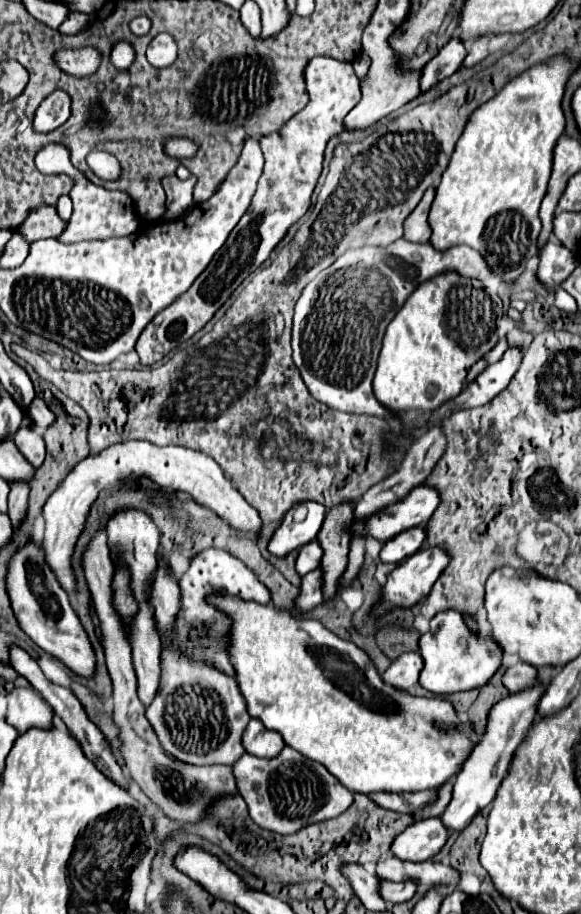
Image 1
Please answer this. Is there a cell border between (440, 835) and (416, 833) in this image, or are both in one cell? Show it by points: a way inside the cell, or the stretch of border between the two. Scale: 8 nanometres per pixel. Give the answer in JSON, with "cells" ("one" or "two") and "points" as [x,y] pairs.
{"cells":"one","points":[[442,833]]}

